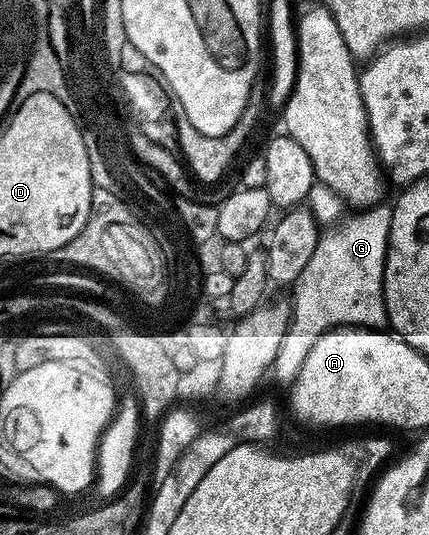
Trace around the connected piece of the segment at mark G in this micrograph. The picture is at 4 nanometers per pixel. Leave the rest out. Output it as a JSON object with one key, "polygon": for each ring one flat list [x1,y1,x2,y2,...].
{"polygon":[[388,203,373,205,363,211,357,212,355,215,356,217,348,220,347,218,341,219,327,231,321,232,318,239,318,247,314,247,314,255,310,255,310,263,306,263,306,268,302,270,302,275,298,275,295,285,291,286,290,293,292,293,292,301,290,300,288,330,286,331,286,335,282,335,282,347,278,347,278,355,274,359,270,370,271,376,276,376,277,383,284,385,284,387,291,386,292,382,296,380,302,363,306,363,306,355,310,355,310,347,314,347,314,343,318,343,318,339,322,334,329,333,330,330,341,327,383,330,388,325,386,303,384,302,384,268,386,267,386,255,388,254,388,236,390,235,390,223,392,222,392,205]]}

